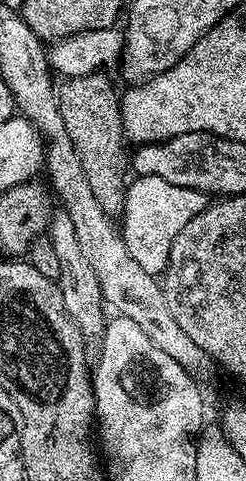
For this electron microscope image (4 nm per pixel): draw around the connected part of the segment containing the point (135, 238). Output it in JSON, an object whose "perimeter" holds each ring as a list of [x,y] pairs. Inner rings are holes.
{"perimeter":[[[136,176],[130,182],[121,216],[122,237],[132,259],[148,274],[156,277],[164,274],[169,261],[161,261],[161,253],[165,253],[165,258],[170,259],[171,245],[175,241],[175,236],[179,235],[189,222],[181,221],[181,217],[177,217],[177,209],[197,209],[200,214],[205,209],[206,205],[193,205],[193,201],[177,201],[181,193],[191,193],[193,190],[178,187],[158,176]],[[161,217],[169,217],[169,237],[161,233]]]}

